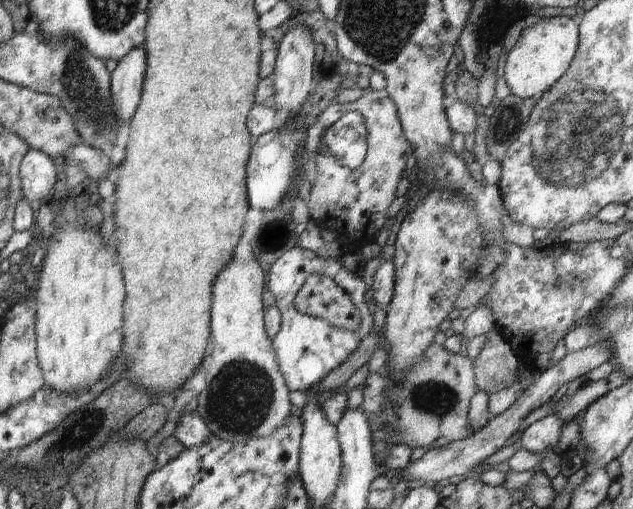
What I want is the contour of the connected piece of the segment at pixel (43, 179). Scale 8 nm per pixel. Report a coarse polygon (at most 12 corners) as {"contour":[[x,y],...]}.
{"contour":[[29,148],[19,165],[27,203],[55,196],[62,178],[43,151]]}

